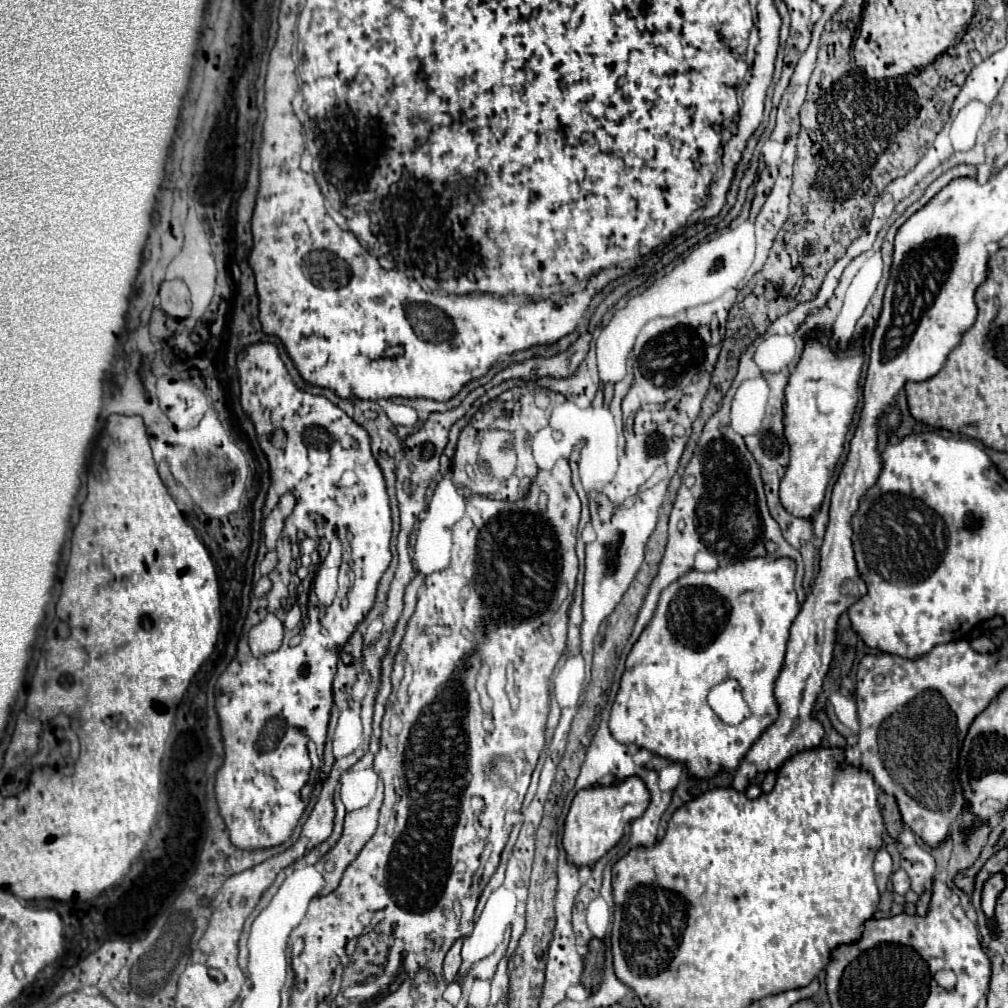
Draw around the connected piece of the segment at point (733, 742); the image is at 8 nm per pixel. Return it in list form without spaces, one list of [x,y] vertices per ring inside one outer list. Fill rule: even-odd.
[[[757,556],[713,572],[691,570],[677,582],[669,584],[661,592],[653,620],[627,656],[621,686],[611,708],[611,734],[619,742],[635,744],[667,760],[685,764],[689,774],[697,778],[713,776],[719,770],[735,770],[741,756],[747,754],[753,742],[777,720],[779,714],[773,688],[785,662],[789,628],[801,610],[793,584],[795,570],[797,564],[791,558]],[[729,676],[741,682],[745,700],[753,710],[753,716],[737,726],[723,724],[705,700],[707,690]]]

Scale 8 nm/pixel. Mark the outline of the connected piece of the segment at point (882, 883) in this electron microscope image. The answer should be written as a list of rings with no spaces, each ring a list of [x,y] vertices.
[[[885,848],[879,850],[879,854],[875,858],[875,878],[877,878],[877,886],[881,892],[887,890],[887,882],[889,882],[889,876],[893,872],[891,866],[893,866],[893,862],[891,862],[889,852]]]

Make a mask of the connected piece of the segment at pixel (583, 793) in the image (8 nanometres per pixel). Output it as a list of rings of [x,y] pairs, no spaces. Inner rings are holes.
[[[629,776],[617,784],[609,786],[591,786],[577,792],[573,798],[571,810],[565,820],[565,832],[563,832],[563,848],[567,852],[567,858],[577,866],[593,866],[603,854],[607,854],[623,836],[625,824],[631,820],[643,816],[651,802],[651,794],[645,786],[645,782],[639,776]]]

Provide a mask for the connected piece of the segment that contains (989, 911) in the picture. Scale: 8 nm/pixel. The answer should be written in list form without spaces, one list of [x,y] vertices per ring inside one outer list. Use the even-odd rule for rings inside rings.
[[[995,874],[993,878],[989,878],[987,880],[987,884],[985,884],[985,888],[983,888],[983,912],[987,914],[987,918],[989,918],[989,924],[993,926],[993,910],[995,910],[995,900],[997,900],[997,896],[1001,894],[1001,890],[1005,888],[1005,884],[1003,884],[1003,878],[1001,878],[1001,874]]]

